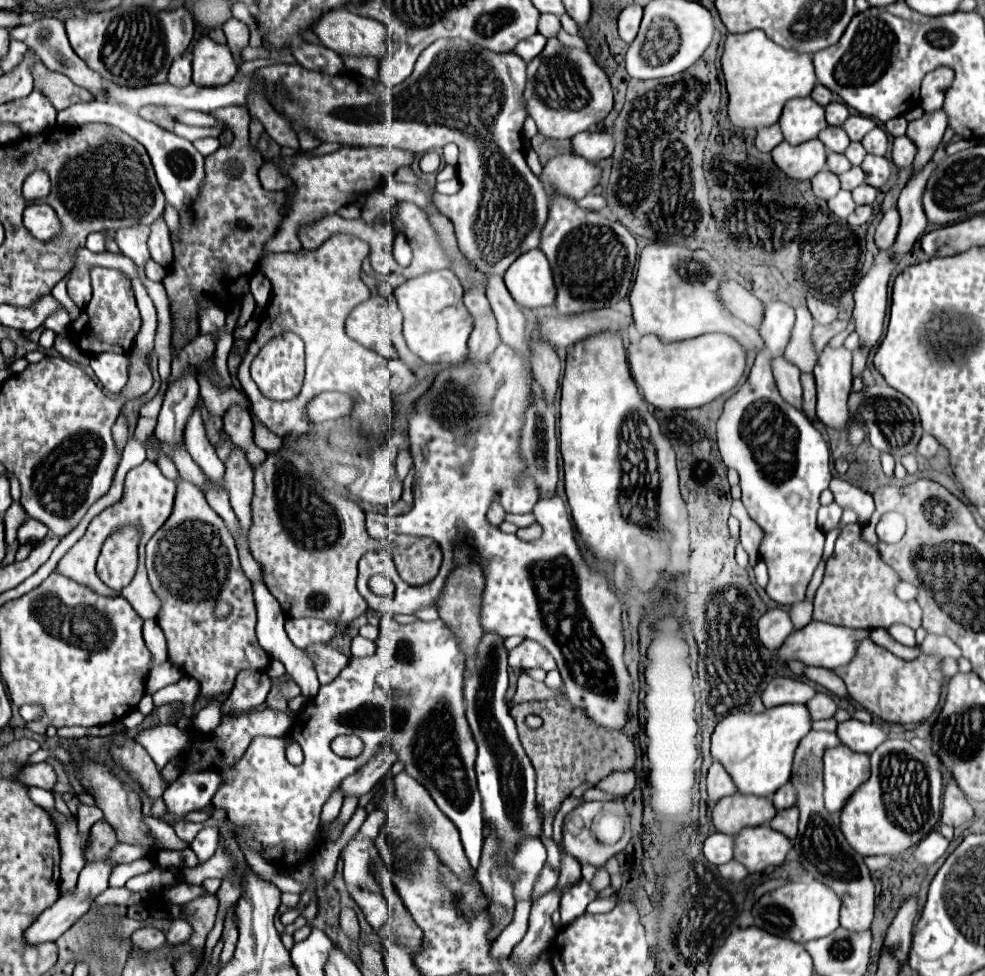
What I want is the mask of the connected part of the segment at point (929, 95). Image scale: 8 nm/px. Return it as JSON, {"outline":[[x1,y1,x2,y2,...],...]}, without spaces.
{"outline":[[948,67,934,69,934,71,930,71,930,73,922,79,920,107,922,107,926,113,932,113,932,111,942,109,944,93,948,91,952,79,954,79,954,71,948,69]]}

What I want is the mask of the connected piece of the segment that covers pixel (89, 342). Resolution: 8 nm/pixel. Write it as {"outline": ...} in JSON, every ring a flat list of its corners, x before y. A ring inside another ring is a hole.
{"outline":[[94,267,90,275,92,275,92,287,94,287,92,301,84,307,80,317,70,323,68,337,84,353,126,355,132,349,134,339,142,325,136,299,134,299,134,291,132,291,132,283,122,271,116,271,116,269]]}

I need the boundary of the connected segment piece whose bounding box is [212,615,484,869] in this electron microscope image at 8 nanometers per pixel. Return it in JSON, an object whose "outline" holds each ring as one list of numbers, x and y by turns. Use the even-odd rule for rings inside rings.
{"outline":[[384,615,384,617,380,619,380,635,378,635,378,639,376,639,376,655,360,657,360,659,350,659,348,667,346,667,332,683,322,685,320,691,318,691,318,695,316,695,316,699,314,699,314,703,308,701,308,705,296,715,294,735,286,735,286,737,256,737,256,739,252,739,252,743,248,745,244,757,242,757,234,767,228,767,228,769,226,769,226,773,224,773,224,775,226,775,226,783,220,787,220,791,216,793,216,797,212,799,212,803,214,803,216,807,224,807,224,809,228,811,228,819,238,827,234,835,242,837,242,839,250,845,252,851,256,851,258,855,262,855,262,859,266,859,266,861,268,861,270,865,274,865,274,867,290,869,290,867,302,863,302,861,314,851,314,841,316,841,318,827,320,827,320,811,322,811,322,805,326,803,326,799,330,797,332,789,336,789,348,775,352,775,352,771,358,771,362,765,366,765,368,759,378,751,378,747,380,747,382,743,390,741,390,743,396,747,396,751,398,751,398,761,404,763,404,771,406,771,408,775,412,775,414,779,418,779,418,781,428,789,428,793,430,793,432,799,436,801,438,809,440,809,446,817,450,817,450,819,454,821,454,825,456,825,458,831,460,831,466,857,468,857,472,869,478,869,480,849,482,849,482,841,484,841,484,833,482,833,482,831,484,831,484,819,482,819,482,815,480,815,482,803,480,803,480,793,478,793,478,787,476,787,476,773,474,773,476,743,474,743,474,739,472,739,472,733,470,733,470,727,468,727,466,715,464,715,464,699,462,699,462,683,464,683,464,677,462,677,462,675,464,675,464,655,460,653,454,635,450,633,450,629,446,627,446,623,444,623,442,619,438,619,438,621,416,621,416,623,412,623,412,625,400,625,398,621,394,621,394,617],[390,689,402,689,402,691,406,693,406,697,400,699,398,703,394,703,392,697,390,697],[338,735,358,735,360,739,364,739,364,751,362,751,362,755,358,755,358,757,354,757,354,759,338,757,338,755,330,749,332,739,338,737],[290,743,298,743,298,745,302,747,302,751,304,751,304,763,302,763,300,767,290,765,288,759,286,759,286,747,288,747]]}

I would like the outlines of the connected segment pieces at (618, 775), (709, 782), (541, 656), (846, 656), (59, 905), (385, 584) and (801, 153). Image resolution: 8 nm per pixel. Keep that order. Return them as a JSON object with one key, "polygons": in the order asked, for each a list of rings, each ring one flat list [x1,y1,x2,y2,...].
{"polygons":[[[634,767,628,769,628,771,614,771,612,775,604,777,598,787,608,791,608,793,614,793,614,795,626,795,634,789,634,783,636,783,636,773,634,773]],[[720,763,710,765,708,777,706,777,706,791,714,803,726,795,736,793,736,785,732,783,732,777,726,773,726,769]],[[524,639,518,647,510,649,508,663,510,663,510,667,518,667,518,669,542,667,542,669,550,671,556,667,556,663,554,663,552,655,546,651,546,647,542,647,534,639]],[[812,621,812,623,808,623,808,627,800,629,800,631,792,631,792,635,776,651,776,659,782,663,796,659,796,661,802,661,804,665,836,669,836,667,852,661,852,657,856,653,856,643,860,639,866,639,868,635,870,635,868,629,848,629,848,627,838,627,838,625,822,623,822,621]],[[120,843,120,845,112,847,112,851,110,851,110,855,108,855,106,859,86,863,84,869,80,871,80,877,78,877,78,883,76,883,76,887,74,887,74,893,62,895,52,907,48,907,48,909,34,921,34,925,24,933,26,943,36,945,36,943,44,943,44,941,56,941,56,939,58,939,64,931,68,931,84,913,90,911,90,905,92,905,92,901,96,899,96,895,100,895,100,893,104,893,104,891,108,889,108,877,110,877,110,873,112,873,112,867,116,867,116,865,120,865,120,863,132,863,132,861,136,861,136,859,140,859,140,857,144,857,144,853,142,853,138,847]],[[373,576,369,580,368,585,372,592,380,596,386,596,386,594,388,594,387,590,395,590,395,586,392,584,392,581,382,576]],[[810,139,796,147,782,141,776,151,772,151,772,159,788,177,806,181,826,167,826,147,818,139]]]}

